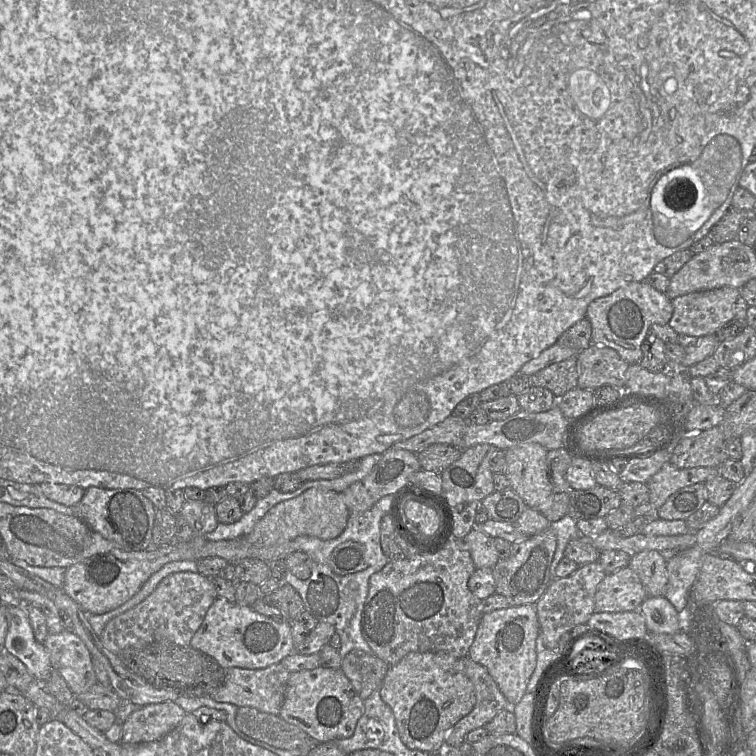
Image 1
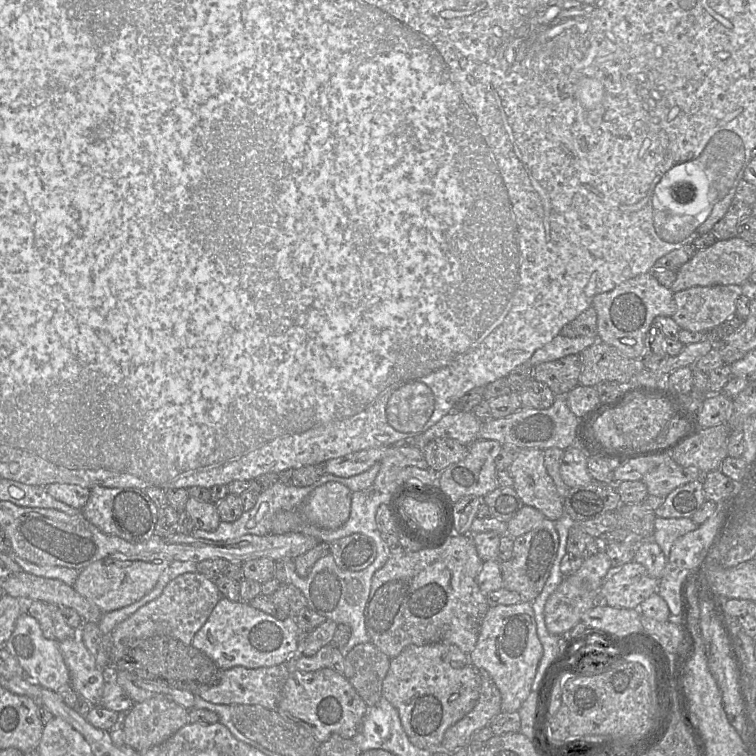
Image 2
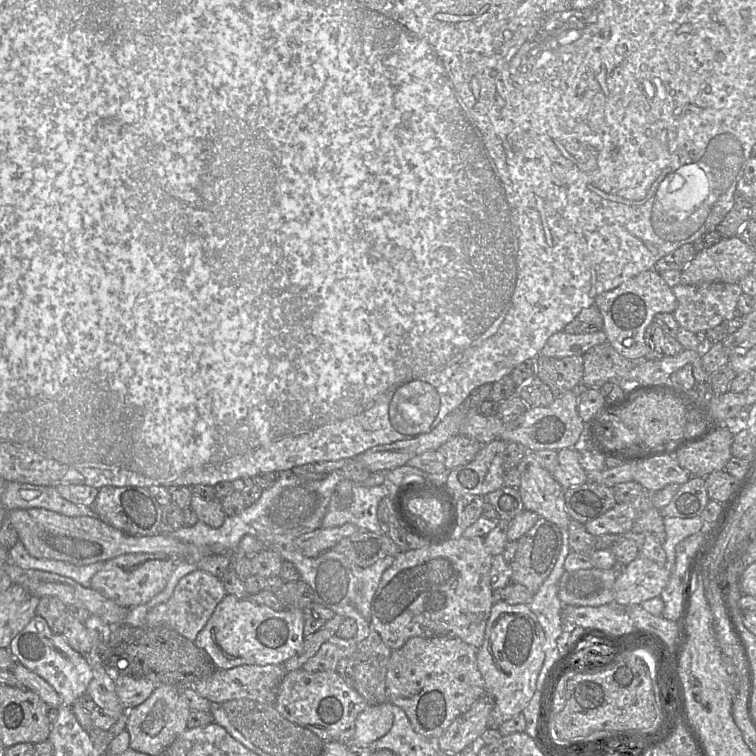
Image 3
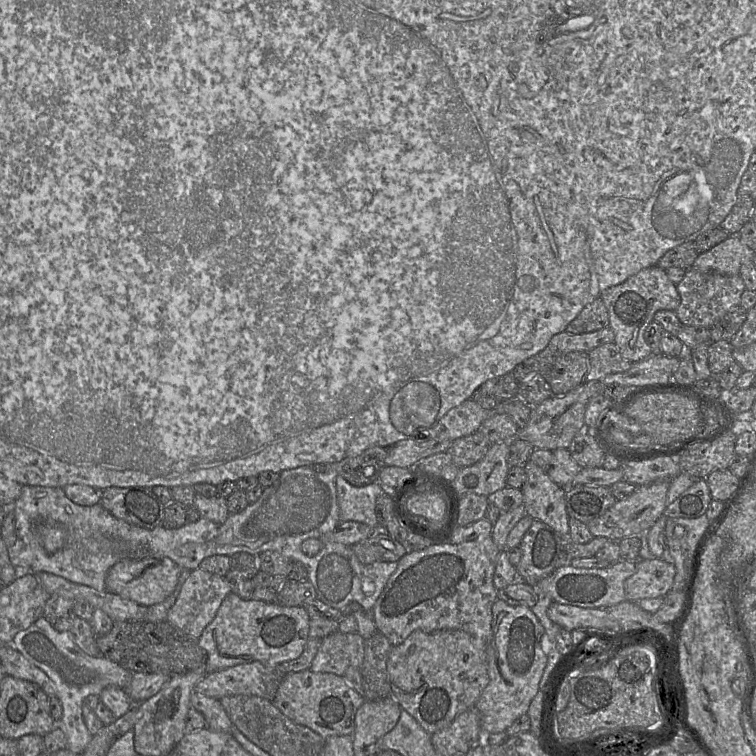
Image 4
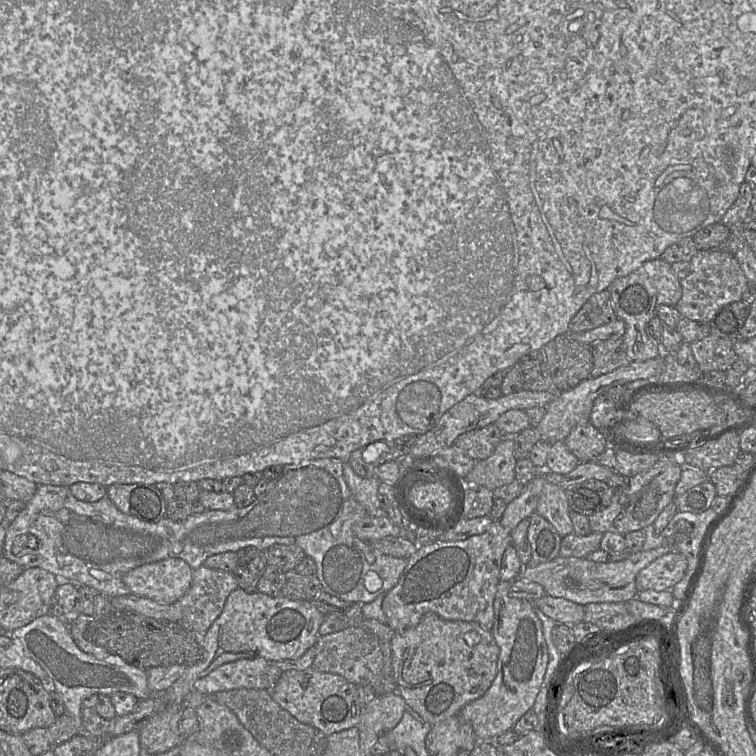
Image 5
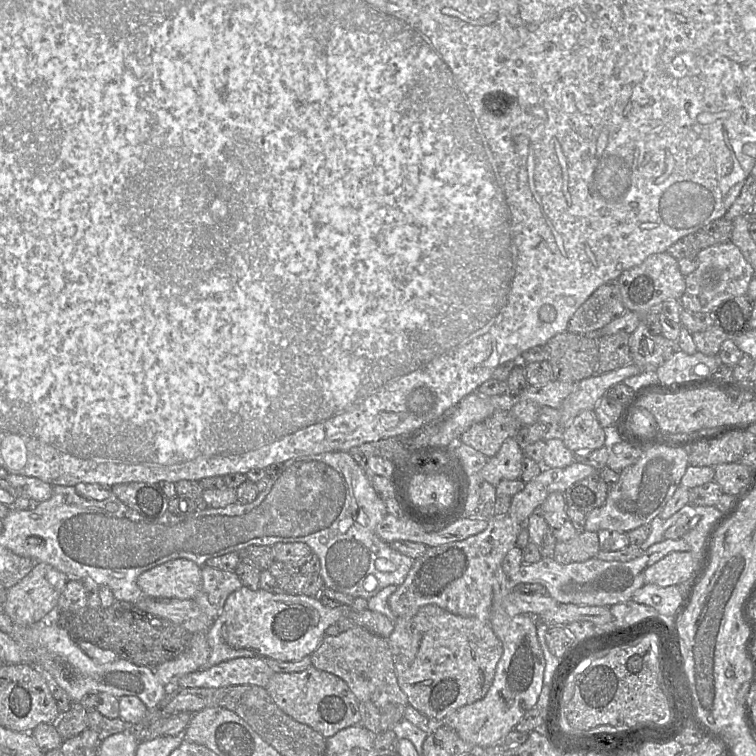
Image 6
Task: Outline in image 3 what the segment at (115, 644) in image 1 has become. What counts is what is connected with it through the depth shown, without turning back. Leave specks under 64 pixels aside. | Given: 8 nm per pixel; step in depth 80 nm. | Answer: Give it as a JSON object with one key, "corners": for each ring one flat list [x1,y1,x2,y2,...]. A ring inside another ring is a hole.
{"corners":[[197,568,179,580,166,602,153,607,147,613,143,625,149,627,167,626,194,641,225,595,226,591,219,577]]}

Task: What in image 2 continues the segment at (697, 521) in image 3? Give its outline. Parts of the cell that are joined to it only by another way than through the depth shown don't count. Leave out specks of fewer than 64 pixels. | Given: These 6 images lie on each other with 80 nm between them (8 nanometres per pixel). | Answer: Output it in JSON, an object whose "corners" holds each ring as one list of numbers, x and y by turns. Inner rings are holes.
{"corners":[[656,517,652,539,659,545,667,561,673,544,677,539,696,530,700,525,691,518,660,518]]}

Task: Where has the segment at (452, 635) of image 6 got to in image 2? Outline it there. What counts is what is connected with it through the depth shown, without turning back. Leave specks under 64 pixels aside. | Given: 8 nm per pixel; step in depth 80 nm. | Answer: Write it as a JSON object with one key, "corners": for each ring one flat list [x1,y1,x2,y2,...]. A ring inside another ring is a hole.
{"corners":[[448,643,409,645,390,660,390,667,382,683,382,697,399,712,403,729,410,741,424,749,439,749,448,728,466,716,478,702,481,690,480,670,473,665,470,655]]}

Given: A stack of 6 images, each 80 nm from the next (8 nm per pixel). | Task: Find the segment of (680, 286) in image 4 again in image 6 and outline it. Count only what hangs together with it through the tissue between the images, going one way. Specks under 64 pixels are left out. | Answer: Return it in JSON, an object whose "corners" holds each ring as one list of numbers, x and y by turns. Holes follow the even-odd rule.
{"corners":[[725,242,701,249,697,259,697,268,685,276,686,289,679,300,683,309,710,313,726,301,747,294,749,283,754,276,754,269,735,244]]}

